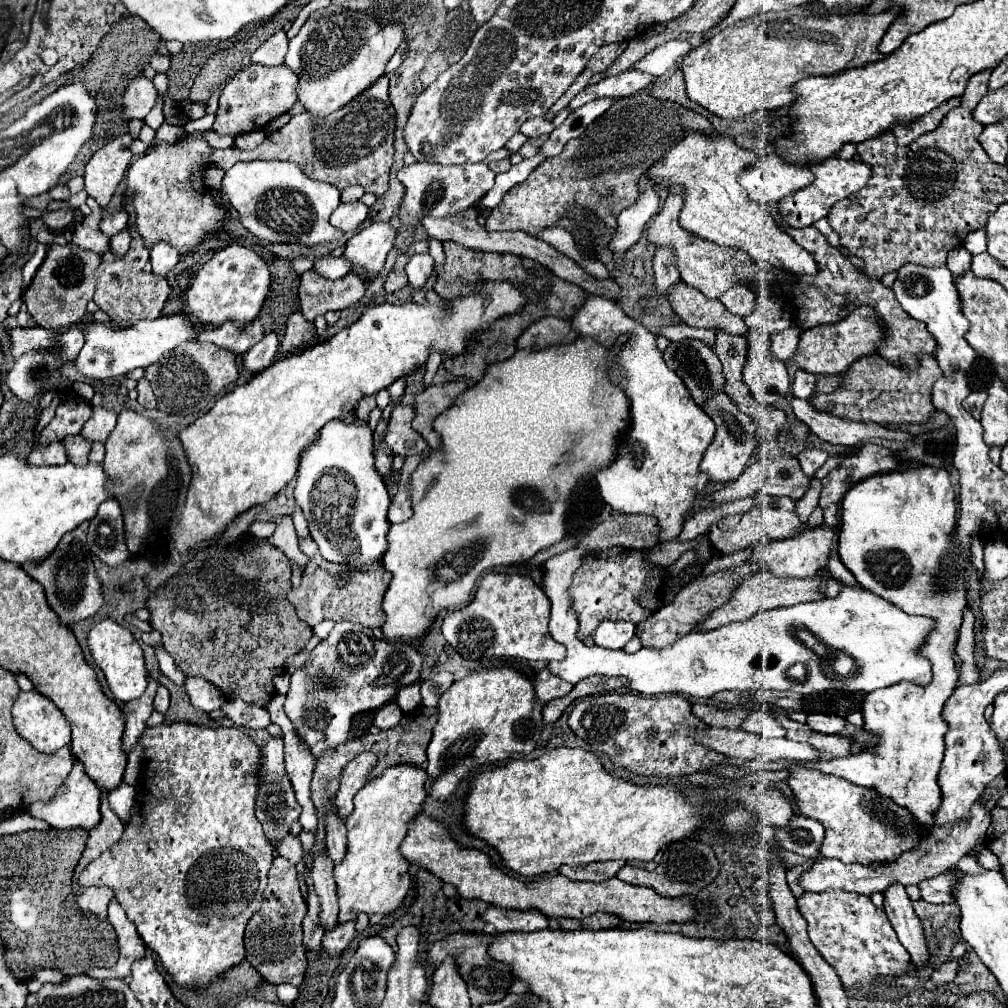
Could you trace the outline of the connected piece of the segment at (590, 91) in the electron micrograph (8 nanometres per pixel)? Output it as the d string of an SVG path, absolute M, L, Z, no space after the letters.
M626 70L626 72L620 72L616 76L608 76L604 80L600 80L598 84L590 84L586 86L580 94L576 94L568 108L570 110L576 110L596 98L602 98L602 96L610 96L610 98L624 98L624 96L632 96L636 94L638 90L650 86L654 82L654 76L648 76L644 72L636 72L636 70Z

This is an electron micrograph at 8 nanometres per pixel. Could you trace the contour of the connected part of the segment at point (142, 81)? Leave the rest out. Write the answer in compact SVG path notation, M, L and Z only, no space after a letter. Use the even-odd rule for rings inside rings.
M146 76L132 80L132 84L128 86L128 92L126 92L126 98L124 98L126 118L128 120L132 120L132 118L144 120L146 114L154 108L156 100L158 100L158 92L156 92L152 80L148 80Z

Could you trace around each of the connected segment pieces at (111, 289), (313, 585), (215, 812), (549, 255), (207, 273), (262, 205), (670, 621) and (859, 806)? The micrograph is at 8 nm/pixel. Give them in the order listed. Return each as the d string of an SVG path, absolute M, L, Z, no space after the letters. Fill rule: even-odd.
M128 226L128 230L132 234L132 246L130 246L128 254L118 258L118 256L112 256L112 252L106 252L102 256L100 268L96 270L98 284L96 284L94 302L100 306L100 310L104 310L110 316L110 322L116 328L132 326L134 322L144 320L144 318L148 318L148 320L158 318L162 314L162 308L170 294L170 286L166 280L156 280L156 276L152 276L152 272L144 270L148 264L148 248L144 248L136 228Z
M312 538L300 540L300 548L310 558L310 562L302 576L300 588L290 590L288 594L288 600L296 608L298 618L308 622L310 626L320 624L322 620L334 620L334 622L350 620L366 624L368 628L380 628L380 624L384 622L384 612L380 604L390 584L390 574L384 570L384 566L374 564L368 572L356 572L354 568L332 564L320 556L316 542Z
M172 722L172 724L158 724L152 728L146 728L144 734L140 736L140 744L144 750L144 762L142 762L142 772L138 780L138 792L136 792L136 804L132 806L130 820L126 822L122 838L100 858L96 858L78 878L80 888L88 886L108 886L114 890L116 900L124 908L126 916L136 924L138 934L146 942L150 950L154 950L164 968L174 976L174 980L180 986L192 986L192 984L208 984L212 976L220 976L220 972L226 972L228 968L240 964L244 960L244 928L252 914L260 908L262 902L262 892L266 888L266 876L270 870L270 864L274 860L274 848L264 840L264 832L254 816L254 804L256 804L256 794L258 794L258 776L256 772L260 770L260 748L252 742L252 738L242 732L236 726L220 726L220 728L206 728L190 722Z
M468 208L464 212L458 212L456 216L452 218L432 218L432 216L426 216L422 220L422 226L426 228L428 236L430 238L436 238L436 240L452 240L452 242L458 242L470 250L478 250L478 252L508 252L508 254L518 254L522 258L528 258L528 260L536 260L538 264L542 264L544 268L548 268L552 274L572 282L572 284L578 284L580 288L584 288L588 294L602 294L602 296L608 296L612 300L618 298L618 284L614 280L594 280L592 276L588 276L574 260L570 260L568 256L560 254L554 246L546 244L544 240L540 238L534 238L526 232L488 232L484 226L480 226L476 222L476 210L474 208Z
M230 244L216 252L212 260L208 260L194 276L190 288L186 290L186 314L202 326L218 328L228 320L232 320L236 326L244 326L258 316L268 288L270 270L266 262L254 250L244 248L242 244Z
M238 162L226 170L222 188L230 204L240 212L240 222L258 240L268 244L304 244L316 246L344 236L330 226L328 218L340 204L340 190L328 182L308 178L294 162Z
M750 560L742 562L740 566L736 568L730 568L730 570L724 570L724 572L714 572L710 576L696 576L694 580L690 580L688 584L684 584L684 588L676 594L676 598L662 606L660 610L656 610L646 622L640 622L638 624L638 638L642 642L644 648L666 648L670 644L674 644L678 638L686 636L688 632L692 632L702 620L706 620L706 616L716 610L718 606L722 606L724 602L730 600L732 596L732 590L746 578L750 578L752 574L758 574L762 572L764 568L752 564Z
M792 766L788 770L786 784L794 794L798 810L804 816L816 818L824 826L826 834L820 846L820 854L824 858L870 866L874 862L896 860L896 856L906 850L914 850L920 844L922 830L914 824L908 810L896 806L892 800L884 800L868 788L860 788L844 778L802 766Z

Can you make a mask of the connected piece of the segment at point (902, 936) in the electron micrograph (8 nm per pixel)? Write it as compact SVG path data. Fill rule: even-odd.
M894 882L884 890L884 912L892 922L900 944L910 952L910 958L916 966L924 964L928 956L922 924L912 910L912 900L908 898L902 884Z

